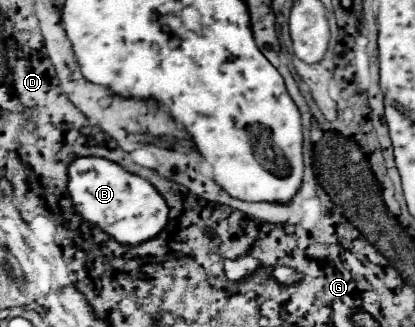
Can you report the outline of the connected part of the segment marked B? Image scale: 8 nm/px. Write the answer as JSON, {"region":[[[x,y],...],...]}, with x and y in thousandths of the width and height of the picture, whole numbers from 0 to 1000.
{"region":[[[178,483],[164,502],[164,593],[202,679],[212,679],[222,697],[241,697],[251,716],[299,752],[357,740],[405,691],[405,624],[386,587],[357,550],[313,532],[255,483]]]}

